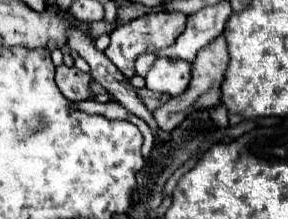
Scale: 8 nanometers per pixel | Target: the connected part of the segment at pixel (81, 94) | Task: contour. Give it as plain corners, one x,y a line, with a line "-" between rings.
59,65
57,67
57,75
55,75
57,87
61,89
61,93
69,99
69,101
85,101
91,97
91,75
83,73
75,67
67,67
67,65

